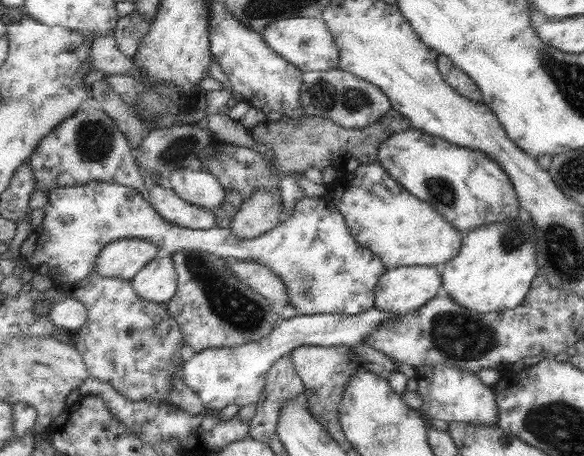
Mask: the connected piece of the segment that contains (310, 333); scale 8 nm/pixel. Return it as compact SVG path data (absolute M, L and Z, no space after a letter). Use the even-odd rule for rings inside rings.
M374 308L352 315L298 314L278 322L274 330L258 342L196 352L192 359L183 363L183 381L195 395L198 395L207 411L220 411L228 405L238 405L242 408L256 404L260 400L260 395L263 395L267 372L280 357L292 354L296 347L301 346L356 347L380 324L388 322L394 316L400 316L400 314L386 313Z

